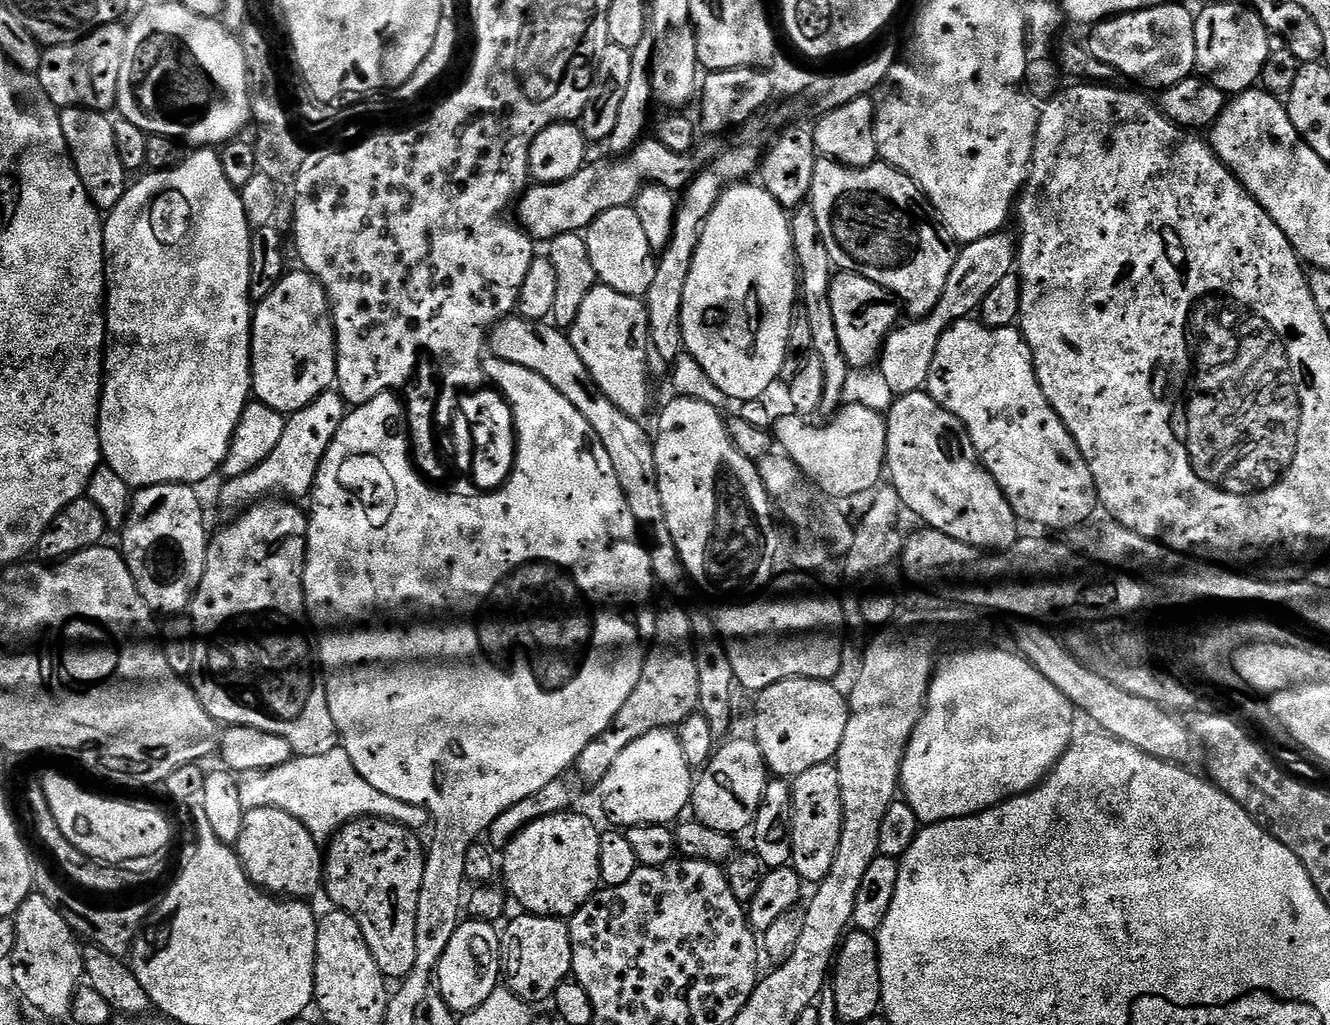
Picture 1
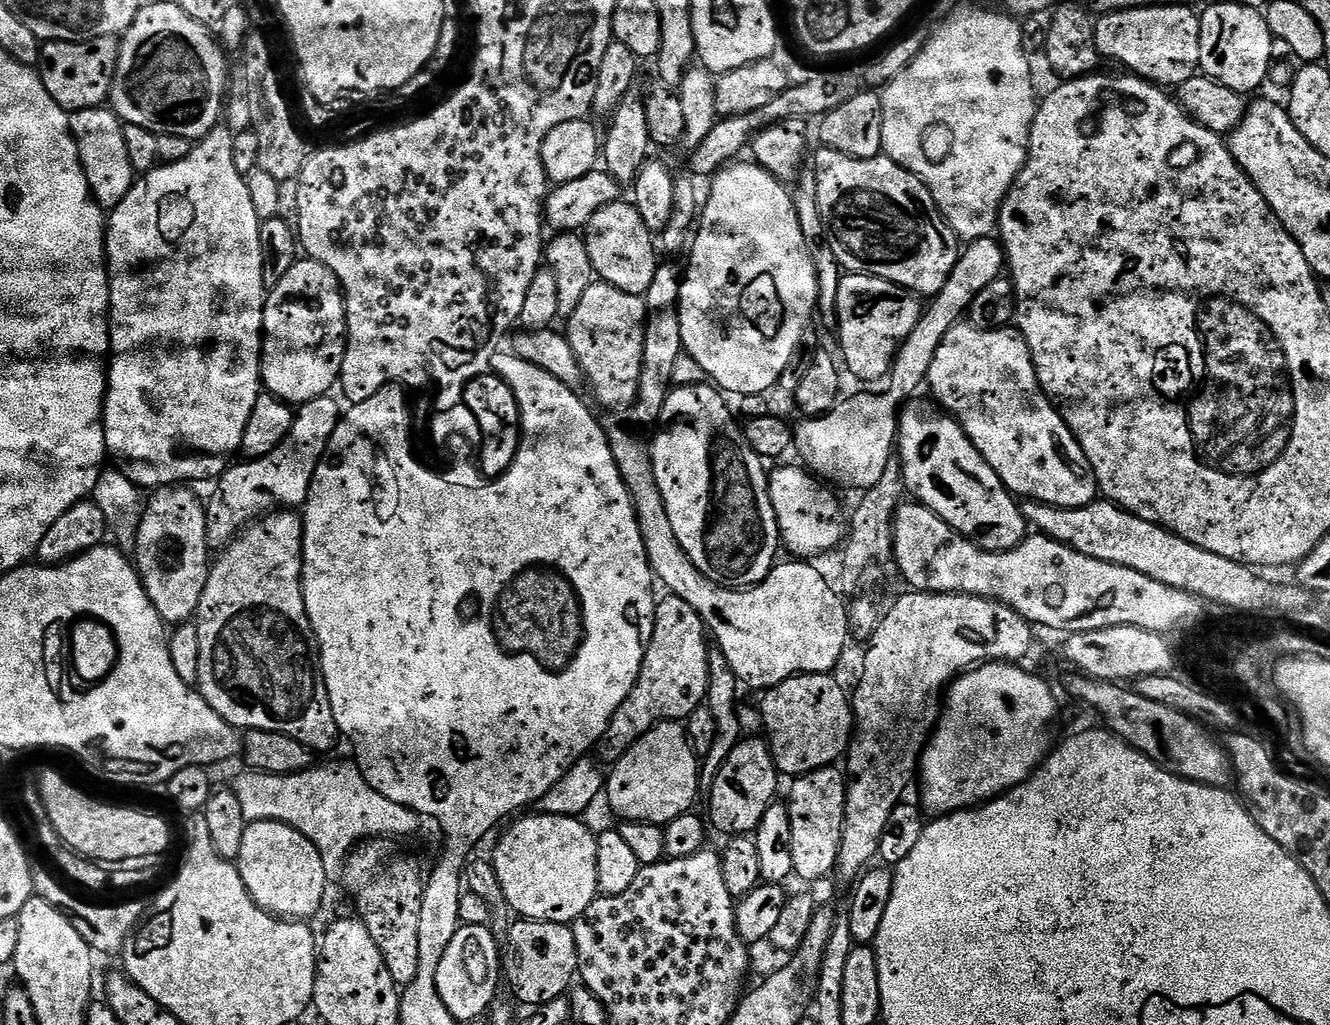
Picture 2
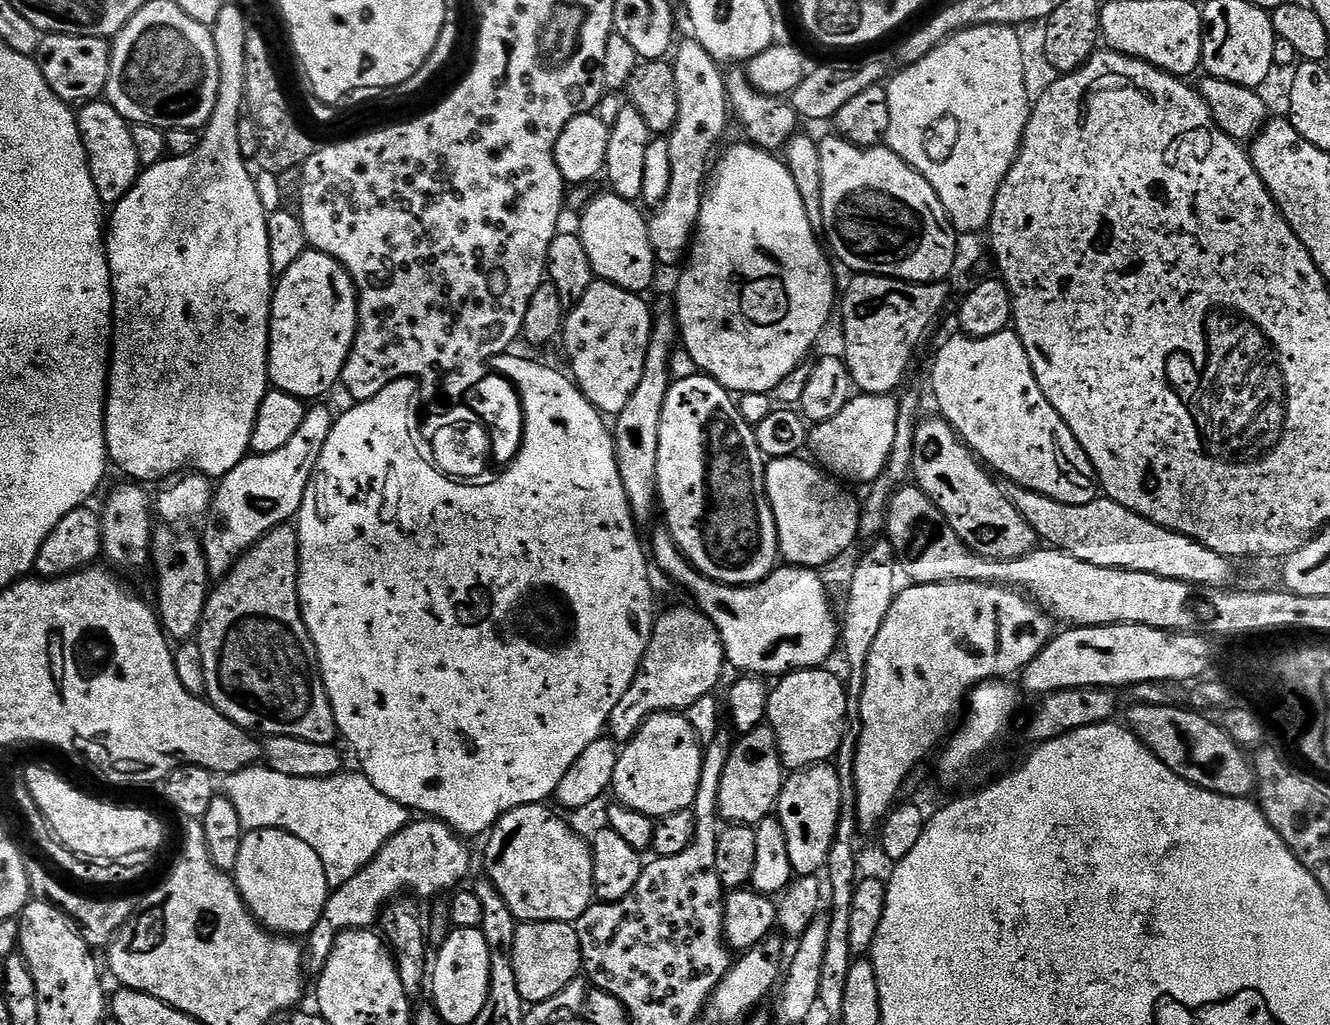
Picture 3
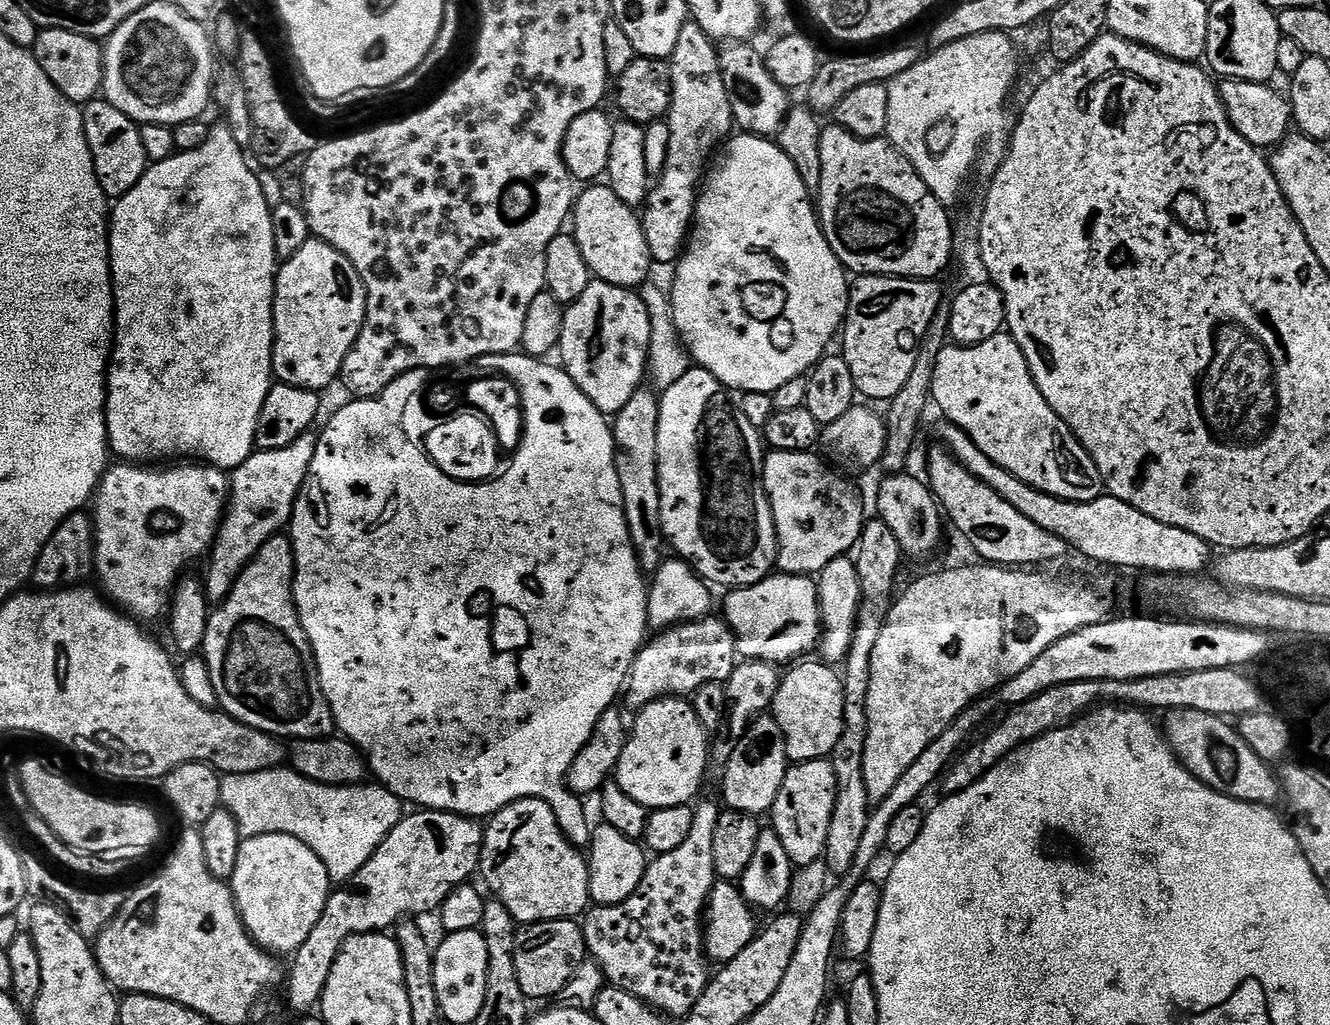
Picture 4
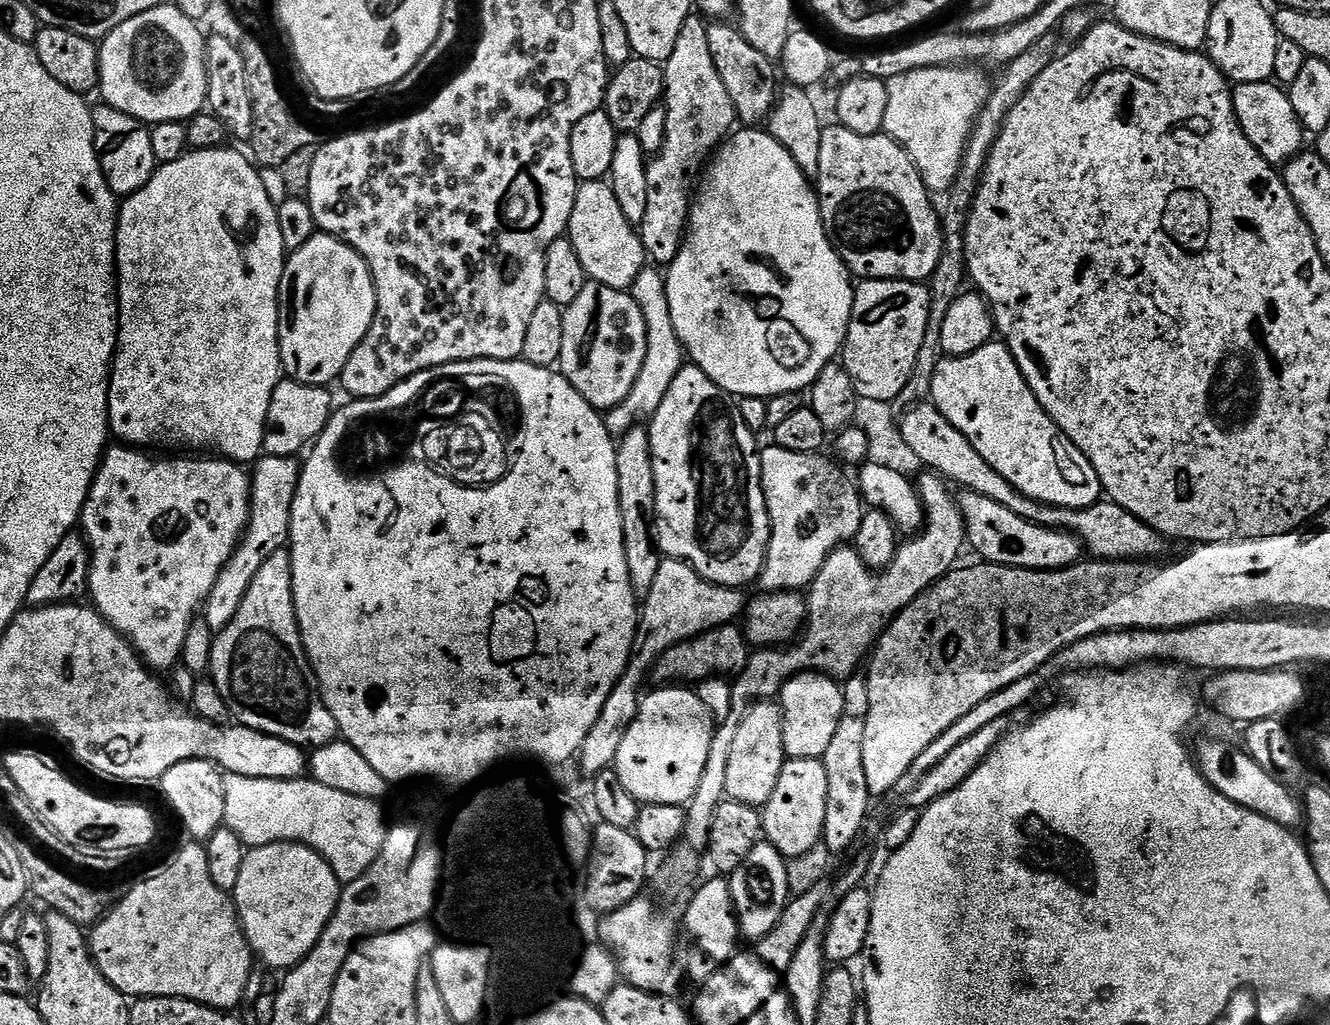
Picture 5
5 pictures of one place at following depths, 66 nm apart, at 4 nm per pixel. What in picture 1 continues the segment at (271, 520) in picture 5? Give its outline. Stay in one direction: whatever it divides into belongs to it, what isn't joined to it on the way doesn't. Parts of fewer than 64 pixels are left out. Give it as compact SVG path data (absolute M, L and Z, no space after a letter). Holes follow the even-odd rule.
M336 390L323 392L302 410L291 413L286 419L286 430L282 430L282 439L278 441L278 446L274 446L270 458L266 458L246 474L223 481L225 484L220 488L221 506L243 510L269 494L283 494L288 498L307 497L312 485L316 483L322 458L330 442L334 442L334 434L338 434L345 415L344 397Z

